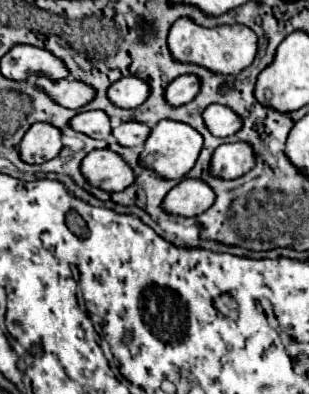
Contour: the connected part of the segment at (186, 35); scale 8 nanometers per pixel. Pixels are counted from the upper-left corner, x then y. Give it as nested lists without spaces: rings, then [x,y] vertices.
[[[178,19],[168,33],[168,51],[178,63],[194,63],[206,67],[216,75],[236,75],[244,71],[256,55],[256,35],[242,25],[222,25],[214,29],[204,29],[194,25],[190,19]]]

